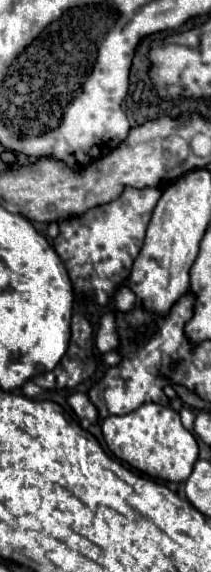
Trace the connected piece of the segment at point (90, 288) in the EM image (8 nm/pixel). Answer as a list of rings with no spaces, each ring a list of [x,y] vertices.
[[[125,187],[123,195],[119,195],[115,201],[93,207],[81,216],[70,217],[59,223],[59,235],[53,239],[53,247],[63,259],[75,293],[81,299],[93,297],[97,305],[105,307],[117,289],[127,283],[131,265],[143,247],[151,213],[161,195],[163,187]]]

